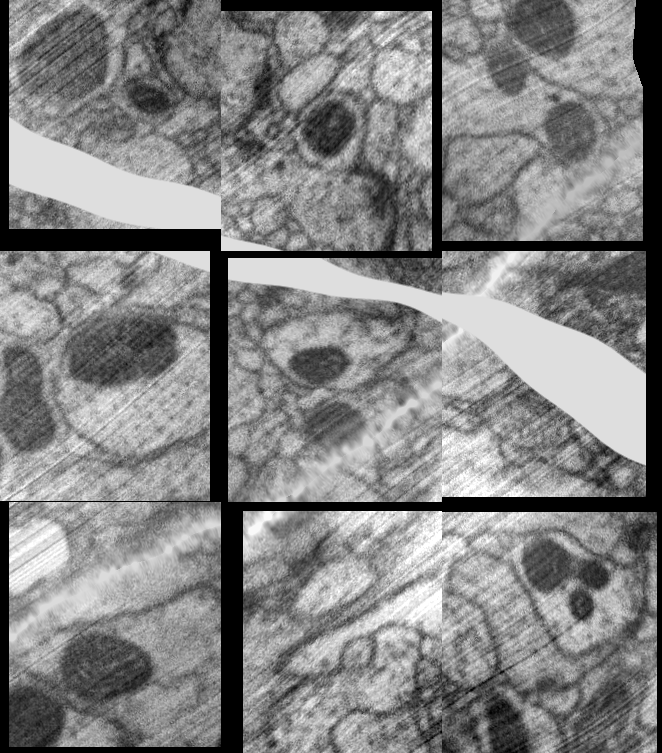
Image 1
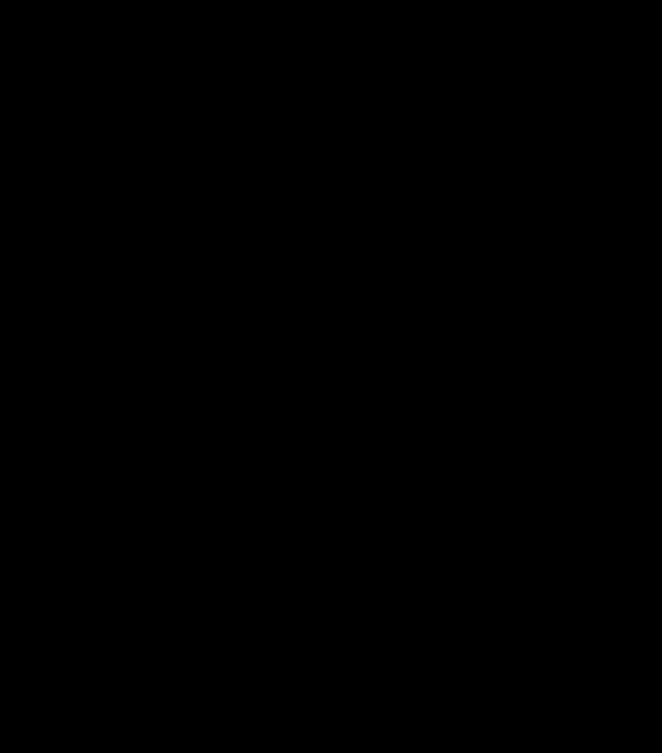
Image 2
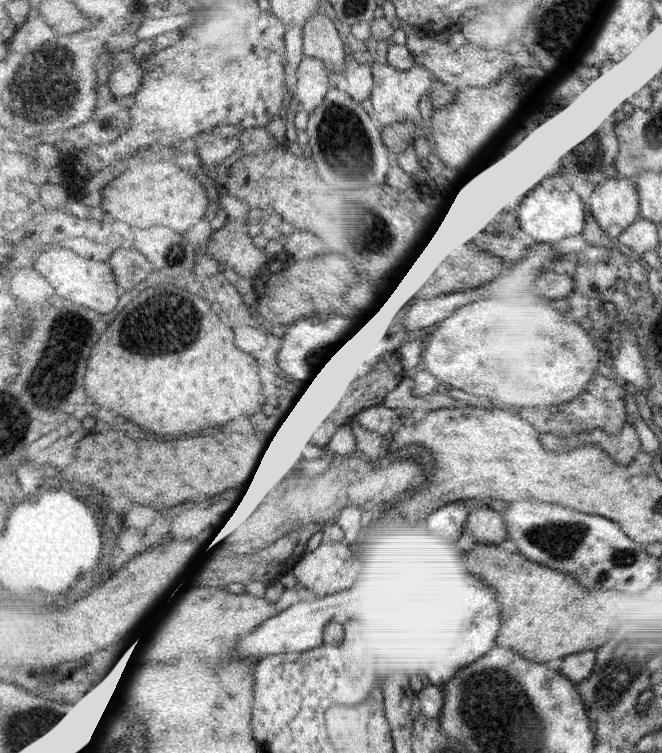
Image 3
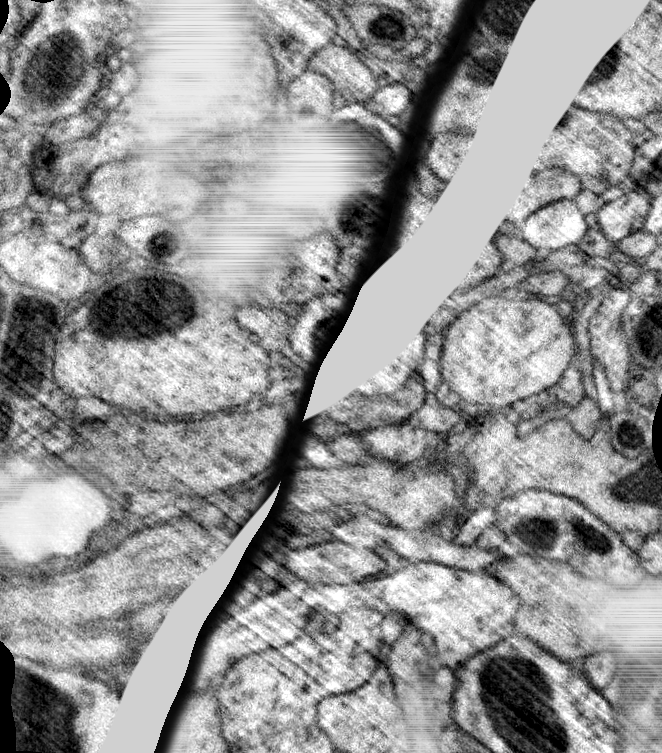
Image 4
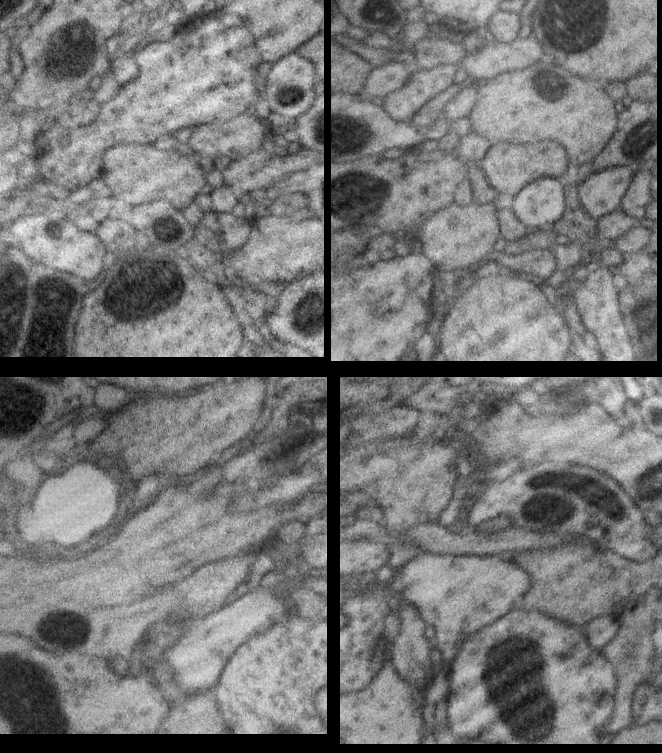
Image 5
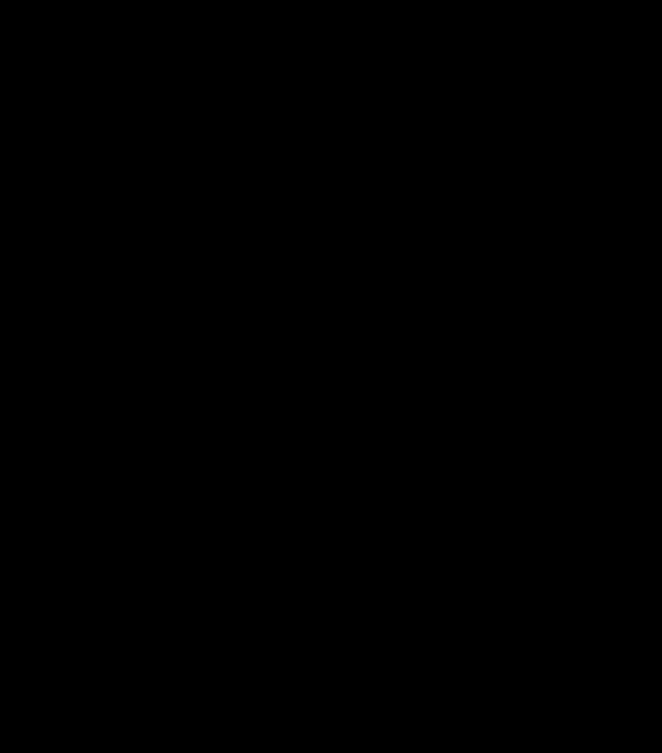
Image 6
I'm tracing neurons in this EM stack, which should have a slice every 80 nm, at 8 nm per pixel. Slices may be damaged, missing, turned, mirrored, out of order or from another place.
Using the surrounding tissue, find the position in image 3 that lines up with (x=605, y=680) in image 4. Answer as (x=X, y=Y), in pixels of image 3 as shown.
(x=590, y=672)

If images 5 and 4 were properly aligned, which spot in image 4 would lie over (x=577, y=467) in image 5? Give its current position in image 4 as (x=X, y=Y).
(x=547, y=488)

